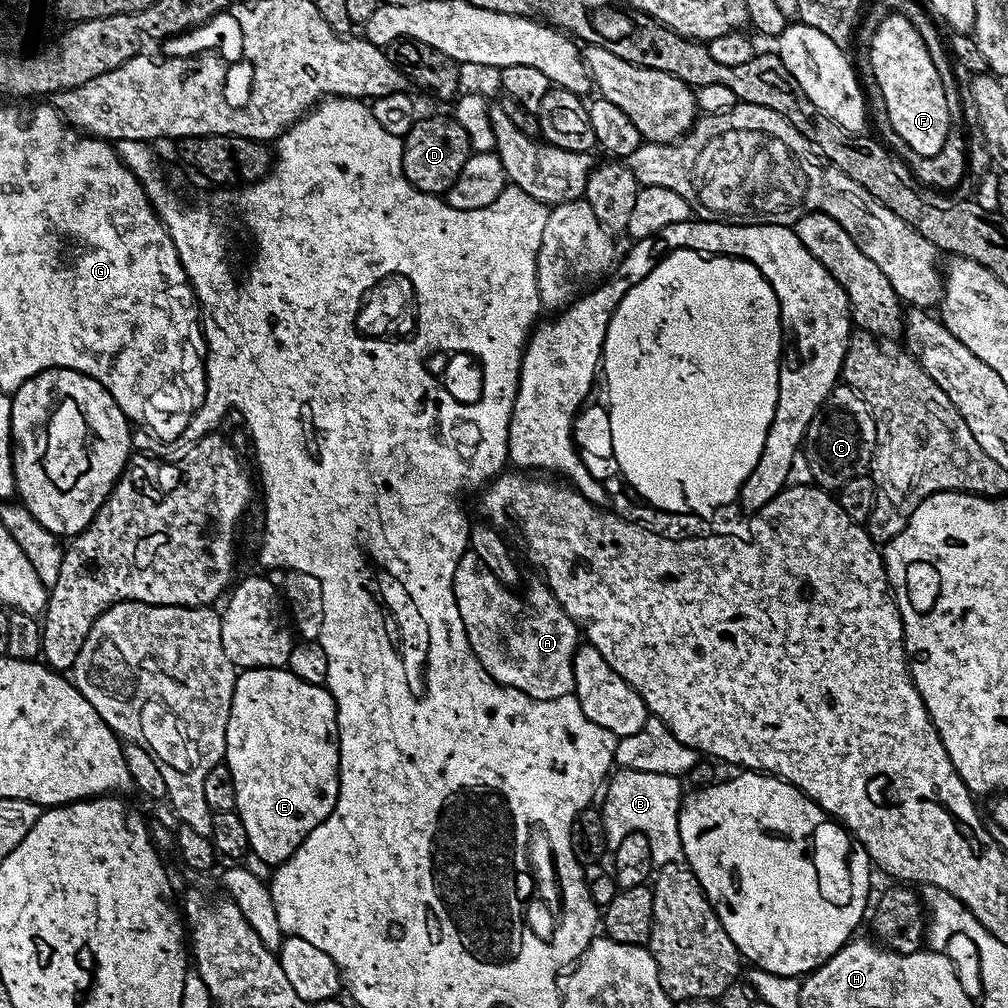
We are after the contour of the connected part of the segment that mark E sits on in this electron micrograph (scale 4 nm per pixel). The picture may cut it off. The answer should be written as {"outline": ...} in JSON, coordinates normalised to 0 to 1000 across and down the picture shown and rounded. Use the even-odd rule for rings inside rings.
{"outline":[[[243,663],[235,670],[232,692],[228,696],[228,716],[224,716],[224,744],[221,757],[232,772],[232,805],[244,819],[246,840],[269,859],[281,857],[296,839],[329,807],[337,779],[337,737],[333,735],[333,697],[319,679],[300,677],[280,663]]]}

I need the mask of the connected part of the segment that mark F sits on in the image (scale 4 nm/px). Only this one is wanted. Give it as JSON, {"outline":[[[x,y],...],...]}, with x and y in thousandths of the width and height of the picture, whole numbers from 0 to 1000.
{"outline":[[[886,11],[869,28],[865,41],[859,45],[863,73],[869,79],[869,86],[875,89],[875,97],[879,101],[879,113],[883,125],[887,125],[887,133],[907,149],[907,153],[929,155],[931,149],[938,141],[938,133],[942,125],[942,116],[938,110],[938,89],[935,89],[935,77],[931,77],[931,65],[923,62],[923,54],[915,42],[915,34],[893,11]]]}

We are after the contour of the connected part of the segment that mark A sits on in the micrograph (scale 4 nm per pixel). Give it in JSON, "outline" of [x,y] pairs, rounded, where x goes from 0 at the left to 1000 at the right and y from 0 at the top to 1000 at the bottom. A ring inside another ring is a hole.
{"outline":[[[466,546],[450,565],[448,584],[468,648],[493,677],[535,694],[568,689],[567,654],[576,638],[577,627],[547,587],[537,585],[529,599],[519,599],[513,588],[496,579]]]}

